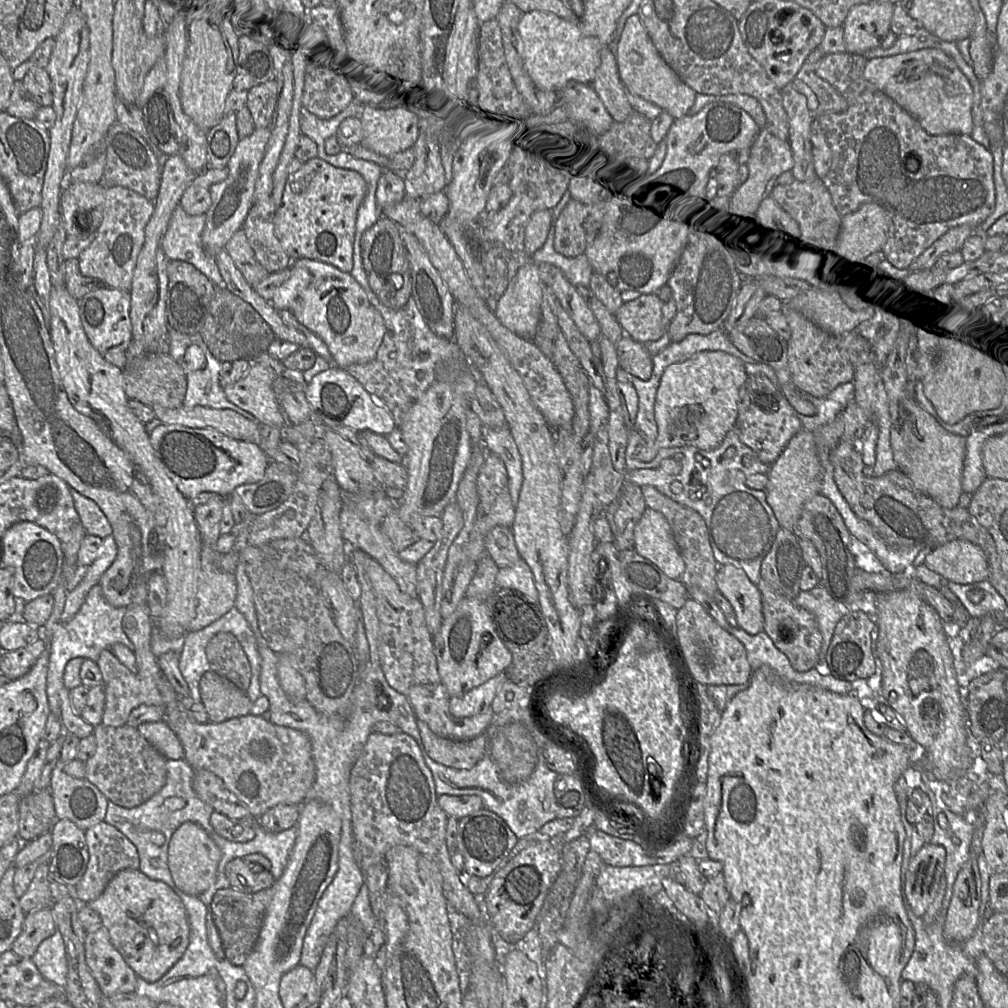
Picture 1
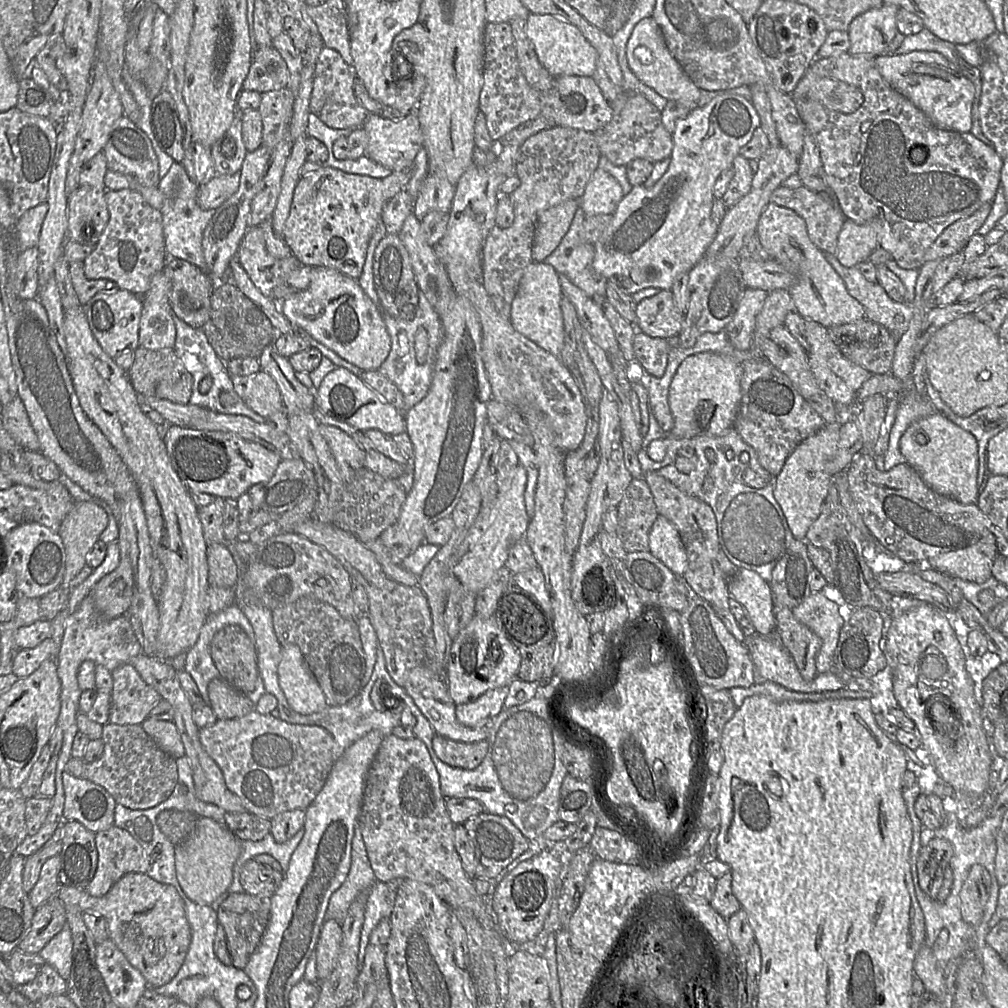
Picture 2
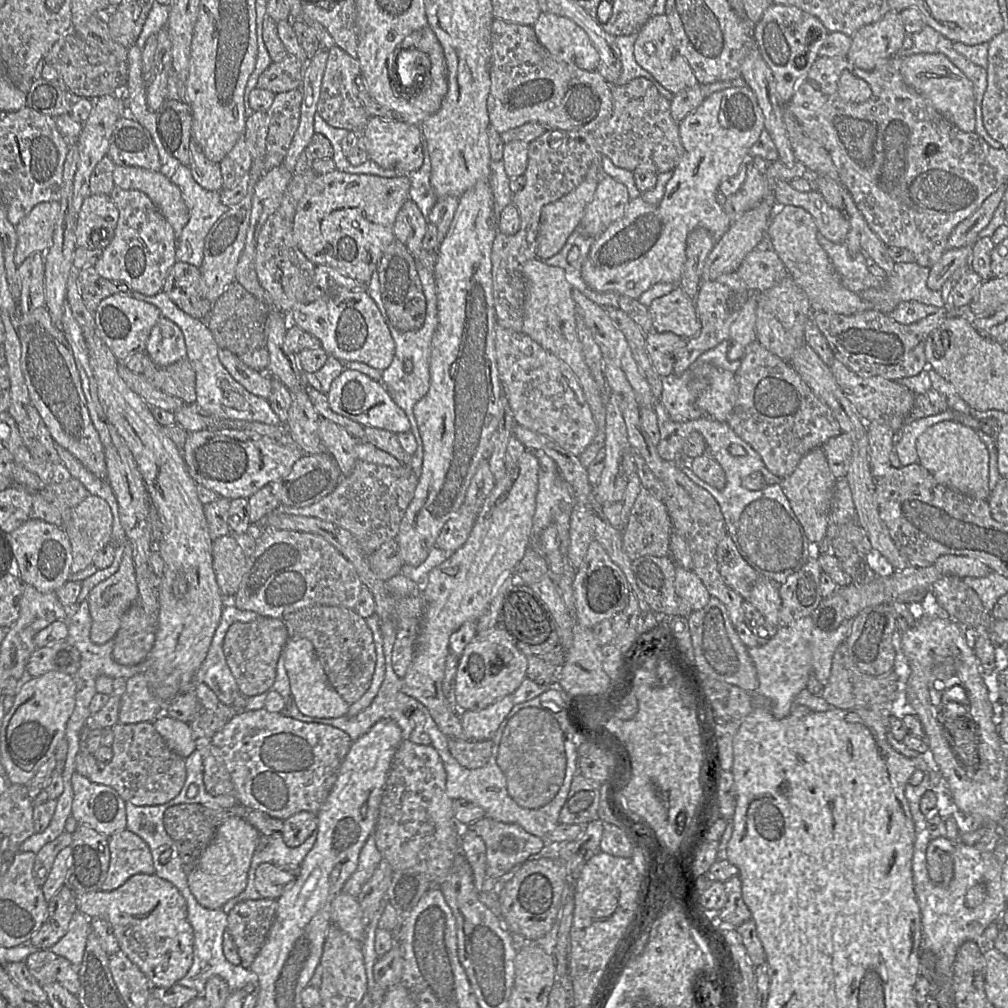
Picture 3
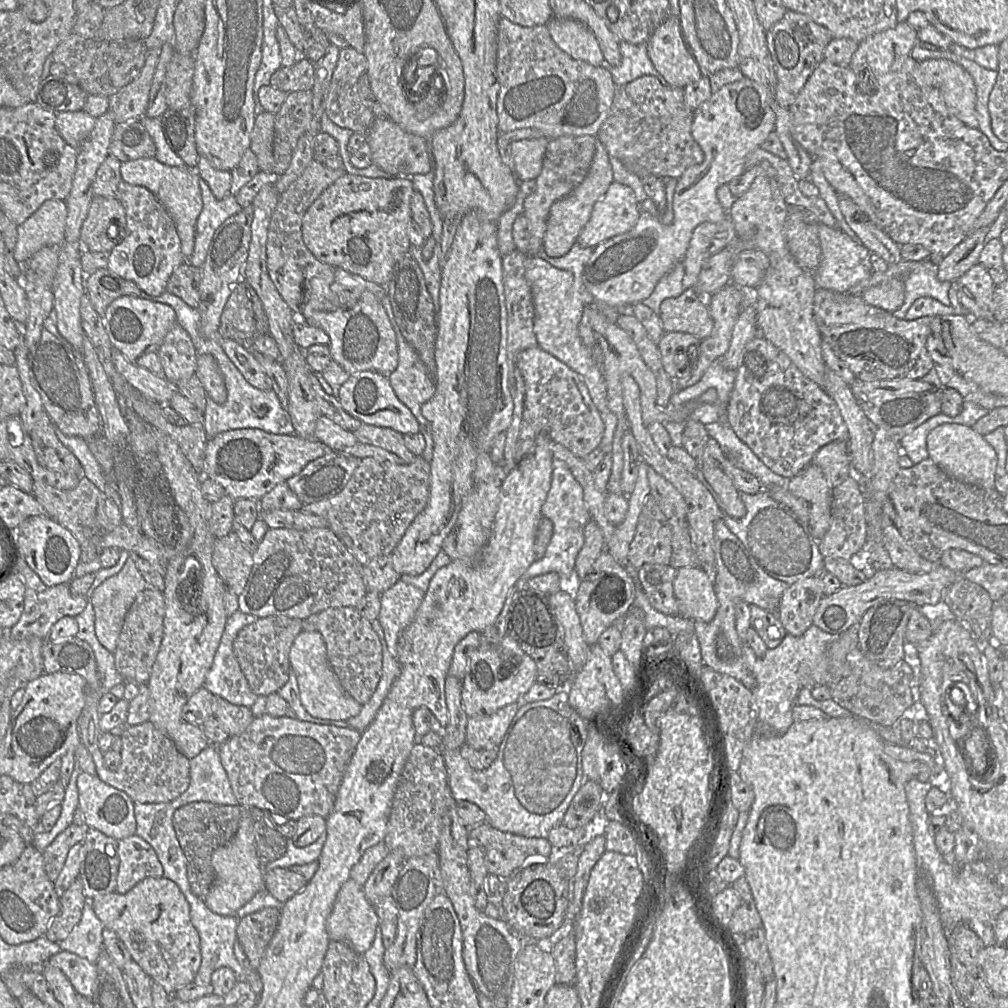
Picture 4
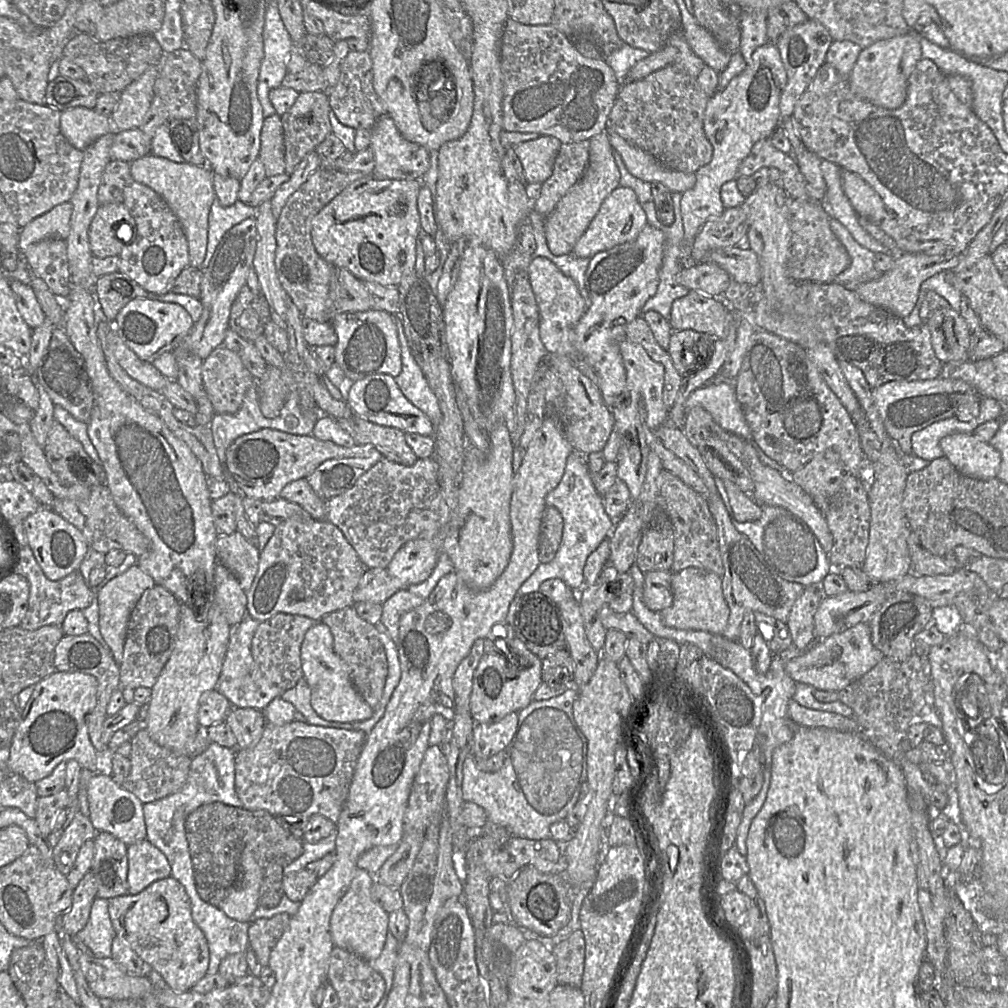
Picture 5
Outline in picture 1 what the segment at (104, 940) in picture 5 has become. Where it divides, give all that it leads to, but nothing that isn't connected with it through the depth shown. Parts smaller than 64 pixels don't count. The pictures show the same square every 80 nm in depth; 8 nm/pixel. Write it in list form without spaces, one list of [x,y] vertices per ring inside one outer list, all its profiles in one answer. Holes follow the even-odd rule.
[[[59,931],[42,941],[31,959],[45,979],[61,988],[66,986],[67,956],[65,943]]]

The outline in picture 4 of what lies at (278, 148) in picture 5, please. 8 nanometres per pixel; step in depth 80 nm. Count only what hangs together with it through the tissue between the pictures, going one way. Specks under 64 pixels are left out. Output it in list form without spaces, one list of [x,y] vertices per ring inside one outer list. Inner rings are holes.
[[[262,112],[257,114],[253,130],[250,135],[250,149],[257,157],[261,171],[271,173],[274,165],[273,143],[274,143],[275,114]]]

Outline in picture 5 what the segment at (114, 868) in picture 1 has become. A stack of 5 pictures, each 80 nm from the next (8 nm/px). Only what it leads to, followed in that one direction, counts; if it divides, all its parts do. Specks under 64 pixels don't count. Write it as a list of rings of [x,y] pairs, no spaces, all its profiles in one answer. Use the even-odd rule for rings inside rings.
[[[147,839],[128,845],[128,893],[137,894],[157,880],[171,875],[171,866],[167,857]]]

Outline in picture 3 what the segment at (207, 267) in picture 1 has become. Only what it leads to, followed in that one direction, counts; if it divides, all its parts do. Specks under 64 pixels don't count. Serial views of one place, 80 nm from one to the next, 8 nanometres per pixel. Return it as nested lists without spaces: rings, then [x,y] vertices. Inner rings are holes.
[[[184,164],[177,167],[170,180],[179,187],[189,214],[188,223],[180,236],[176,238],[176,260],[200,268],[204,257],[206,236],[215,222],[229,209],[229,206],[221,202],[220,192],[206,190],[200,186],[193,179],[190,168]]]

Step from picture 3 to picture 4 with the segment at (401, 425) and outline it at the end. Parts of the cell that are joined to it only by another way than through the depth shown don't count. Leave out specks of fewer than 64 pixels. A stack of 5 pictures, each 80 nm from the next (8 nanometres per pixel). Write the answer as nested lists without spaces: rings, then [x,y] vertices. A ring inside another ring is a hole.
[[[364,371],[350,375],[341,385],[337,399],[342,407],[362,423],[390,428],[401,434],[420,433],[420,424],[411,410],[396,396],[387,376],[373,371]]]

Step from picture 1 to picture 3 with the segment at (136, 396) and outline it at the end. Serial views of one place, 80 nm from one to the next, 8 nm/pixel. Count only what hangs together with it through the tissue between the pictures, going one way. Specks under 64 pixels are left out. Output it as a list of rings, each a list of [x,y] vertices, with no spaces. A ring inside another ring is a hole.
[[[146,355],[141,374],[164,393],[177,397],[186,404],[196,402],[196,374],[188,359],[161,367]]]

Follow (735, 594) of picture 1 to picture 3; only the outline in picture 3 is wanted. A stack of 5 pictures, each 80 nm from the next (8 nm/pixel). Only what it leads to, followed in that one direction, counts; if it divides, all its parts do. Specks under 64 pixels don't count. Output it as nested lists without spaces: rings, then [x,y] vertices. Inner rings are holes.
[[[761,576],[752,586],[744,601],[752,604],[772,625],[778,625],[781,599],[775,581]]]

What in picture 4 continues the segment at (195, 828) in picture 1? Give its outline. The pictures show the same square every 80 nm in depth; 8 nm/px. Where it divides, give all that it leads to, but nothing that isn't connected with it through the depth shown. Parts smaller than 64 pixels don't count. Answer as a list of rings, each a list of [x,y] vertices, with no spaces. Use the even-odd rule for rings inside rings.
[[[251,822],[240,824],[233,838],[213,852],[211,863],[215,878],[203,900],[215,913],[236,916],[239,909],[246,905],[257,892],[264,889],[265,870],[257,854],[254,828]]]

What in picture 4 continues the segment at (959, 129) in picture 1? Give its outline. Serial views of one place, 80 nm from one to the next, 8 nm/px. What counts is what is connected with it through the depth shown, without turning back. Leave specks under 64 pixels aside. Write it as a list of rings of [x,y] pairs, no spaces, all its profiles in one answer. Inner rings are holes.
[[[945,59],[920,61],[916,80],[938,89],[953,115],[966,126],[978,128],[975,84],[962,67]]]

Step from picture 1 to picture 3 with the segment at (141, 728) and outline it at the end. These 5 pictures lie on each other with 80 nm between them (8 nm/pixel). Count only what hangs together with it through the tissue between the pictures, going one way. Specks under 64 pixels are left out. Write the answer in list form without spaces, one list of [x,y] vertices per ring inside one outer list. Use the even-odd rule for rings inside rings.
[[[159,716],[152,723],[168,748],[182,758],[187,758],[197,749],[189,723],[168,716]]]

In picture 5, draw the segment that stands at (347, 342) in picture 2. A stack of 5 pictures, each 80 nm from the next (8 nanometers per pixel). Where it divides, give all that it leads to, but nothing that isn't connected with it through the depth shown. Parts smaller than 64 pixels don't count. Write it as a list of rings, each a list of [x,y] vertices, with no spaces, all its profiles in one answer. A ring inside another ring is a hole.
[[[382,310],[339,313],[330,323],[338,337],[334,346],[335,363],[353,382],[374,374],[388,374],[395,378],[401,373],[401,347],[390,313]]]

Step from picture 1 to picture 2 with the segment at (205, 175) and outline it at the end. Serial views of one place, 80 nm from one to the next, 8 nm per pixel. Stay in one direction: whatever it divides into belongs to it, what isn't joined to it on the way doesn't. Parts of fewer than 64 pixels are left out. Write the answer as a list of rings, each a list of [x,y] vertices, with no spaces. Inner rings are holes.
[[[240,173],[216,175],[209,182],[199,185],[197,202],[204,210],[215,210],[236,193],[239,187]]]

